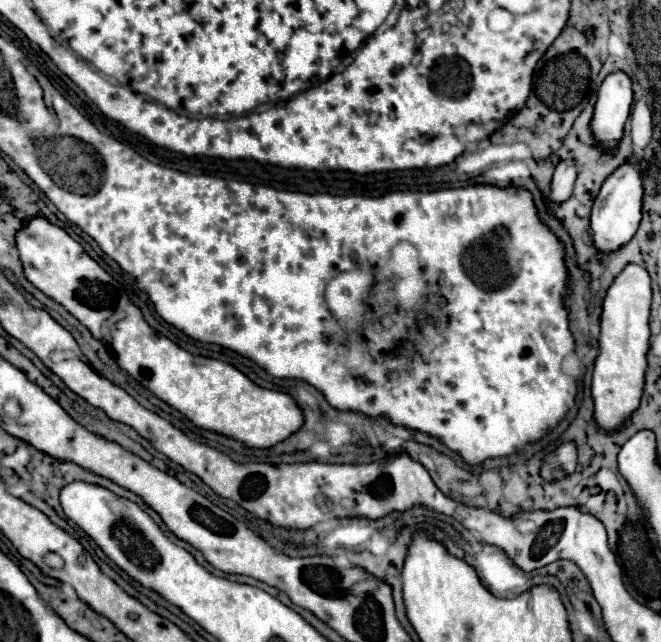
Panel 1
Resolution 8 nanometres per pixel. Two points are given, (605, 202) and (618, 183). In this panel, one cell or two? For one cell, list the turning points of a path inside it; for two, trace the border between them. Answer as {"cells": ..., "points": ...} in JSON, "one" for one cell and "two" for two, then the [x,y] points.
{"cells":"one","points":[[611,200]]}

